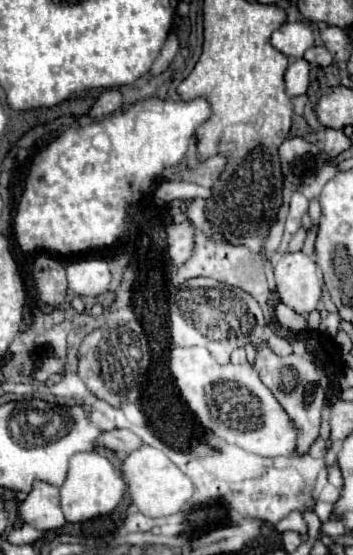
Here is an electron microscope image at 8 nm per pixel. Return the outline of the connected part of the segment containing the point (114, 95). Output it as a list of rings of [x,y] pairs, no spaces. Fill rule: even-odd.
[[[105,90],[99,98],[97,98],[97,102],[95,102],[95,106],[91,108],[91,116],[107,116],[107,114],[111,114],[111,112],[115,112],[119,106],[121,106],[121,102],[123,102],[123,94],[119,92],[119,90]]]

